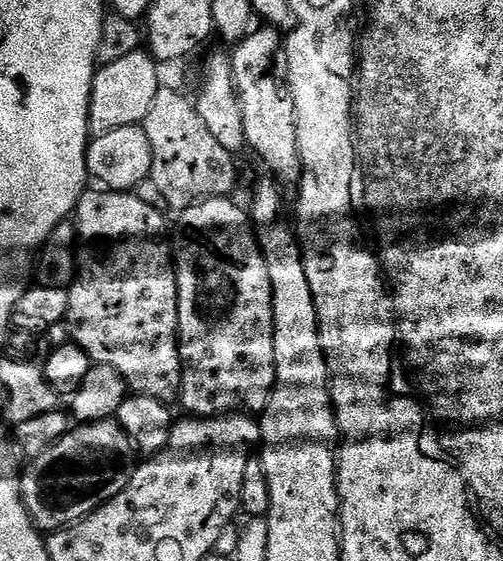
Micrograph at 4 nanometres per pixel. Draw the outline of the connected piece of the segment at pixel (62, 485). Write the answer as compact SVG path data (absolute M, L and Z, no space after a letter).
M102 418L100 422L84 422L76 425L53 448L41 452L41 456L30 459L28 470L21 474L23 502L27 506L27 515L36 527L43 532L54 532L73 526L99 506L113 500L129 484L135 473L137 451L131 444L131 438L123 431L123 425L115 418Z

